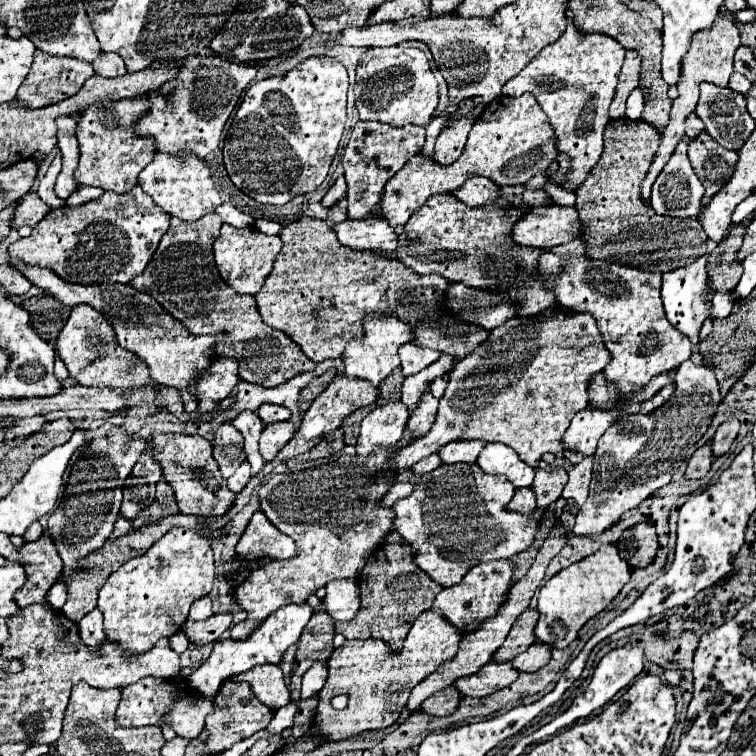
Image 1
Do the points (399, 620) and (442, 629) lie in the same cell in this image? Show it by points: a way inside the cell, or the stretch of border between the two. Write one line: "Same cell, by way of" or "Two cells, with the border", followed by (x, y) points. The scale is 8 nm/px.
Two cells, with the border (347, 639), (380, 639), (387, 644), (391, 653), (399, 654), (416, 618), (427, 609), (433, 607)

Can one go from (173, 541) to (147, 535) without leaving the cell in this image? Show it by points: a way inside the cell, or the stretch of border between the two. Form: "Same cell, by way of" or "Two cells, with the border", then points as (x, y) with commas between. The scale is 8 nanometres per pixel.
Two cells, with the border (98, 598), (101, 587), (120, 566), (123, 566), (128, 560), (147, 552), (172, 528), (191, 528), (198, 534), (206, 535)

